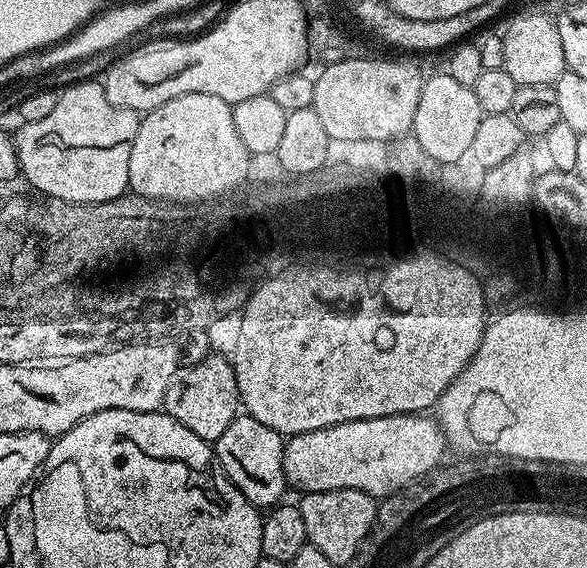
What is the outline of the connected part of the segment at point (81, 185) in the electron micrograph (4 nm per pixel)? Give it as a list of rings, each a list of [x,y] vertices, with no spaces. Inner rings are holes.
[[[99,81],[72,84],[59,93],[56,106],[46,117],[32,123],[24,122],[16,132],[19,171],[36,188],[37,193],[72,203],[101,203],[120,197],[129,189],[131,142],[135,140],[140,124],[139,113],[110,103],[105,87]]]

